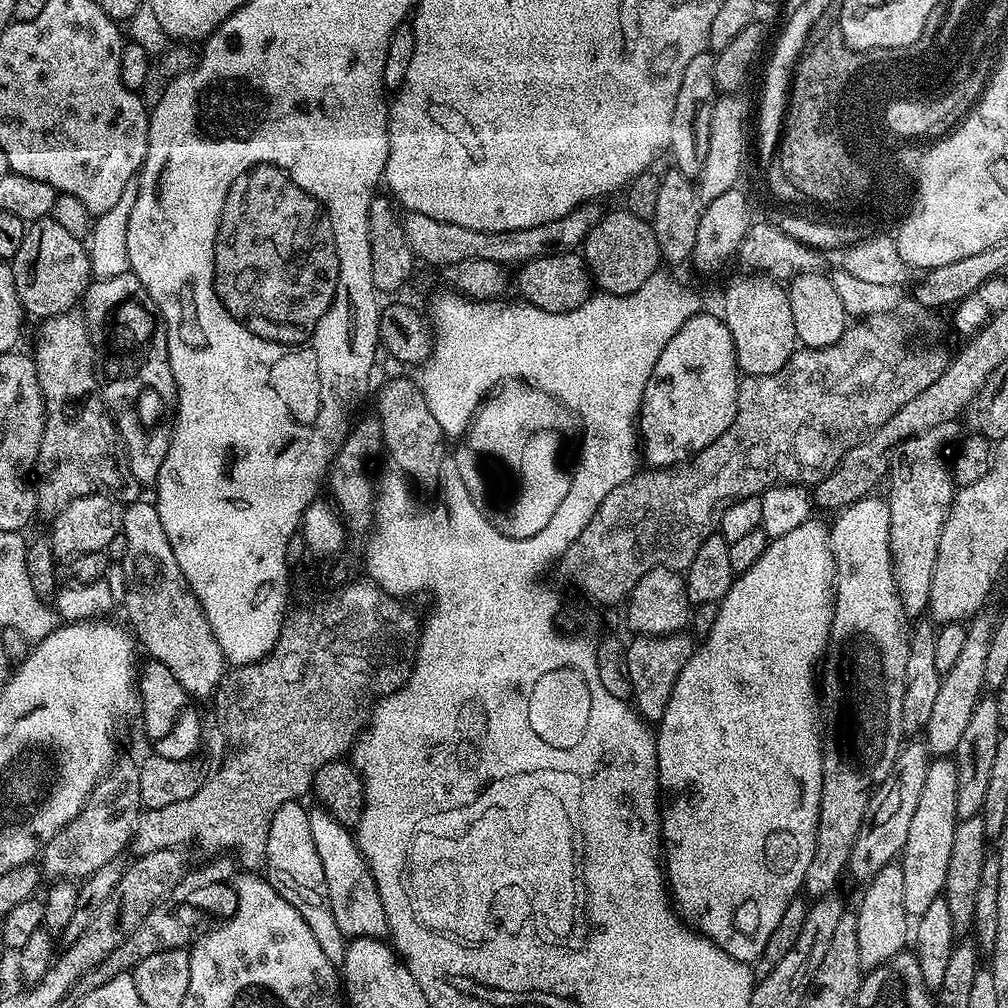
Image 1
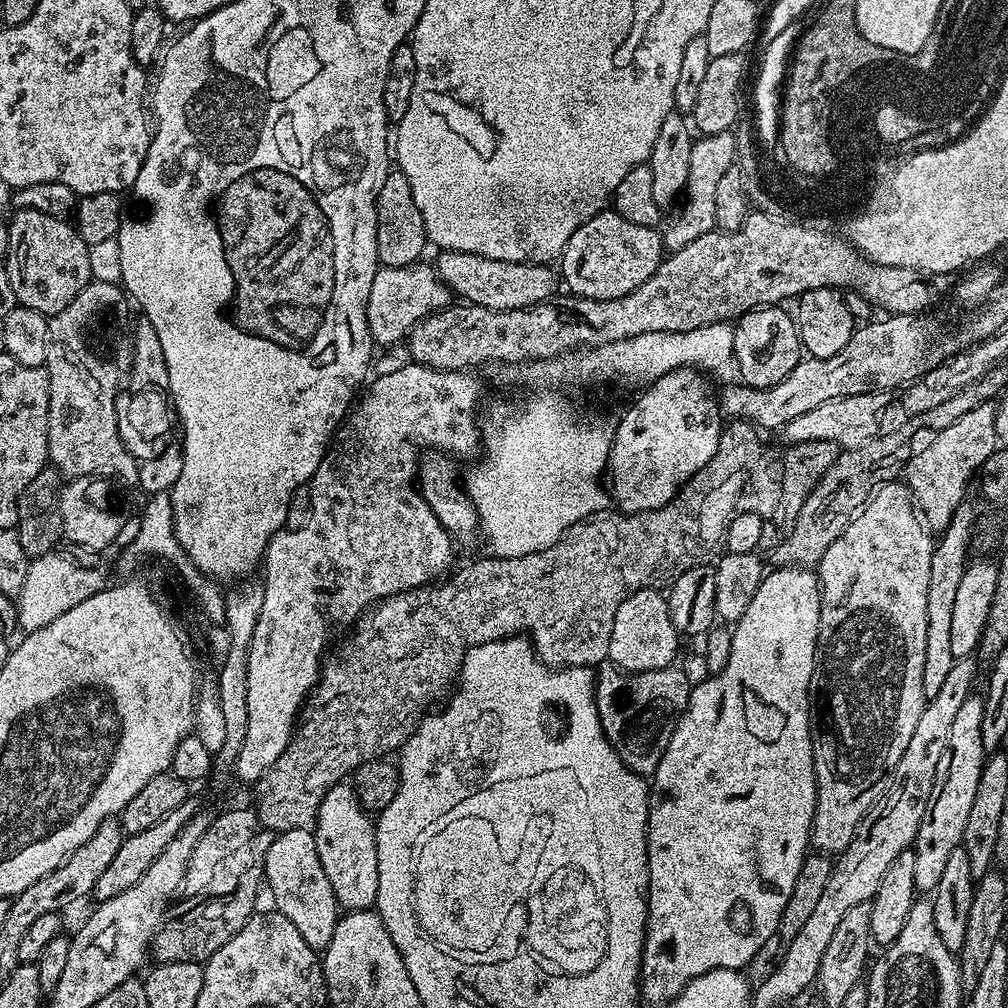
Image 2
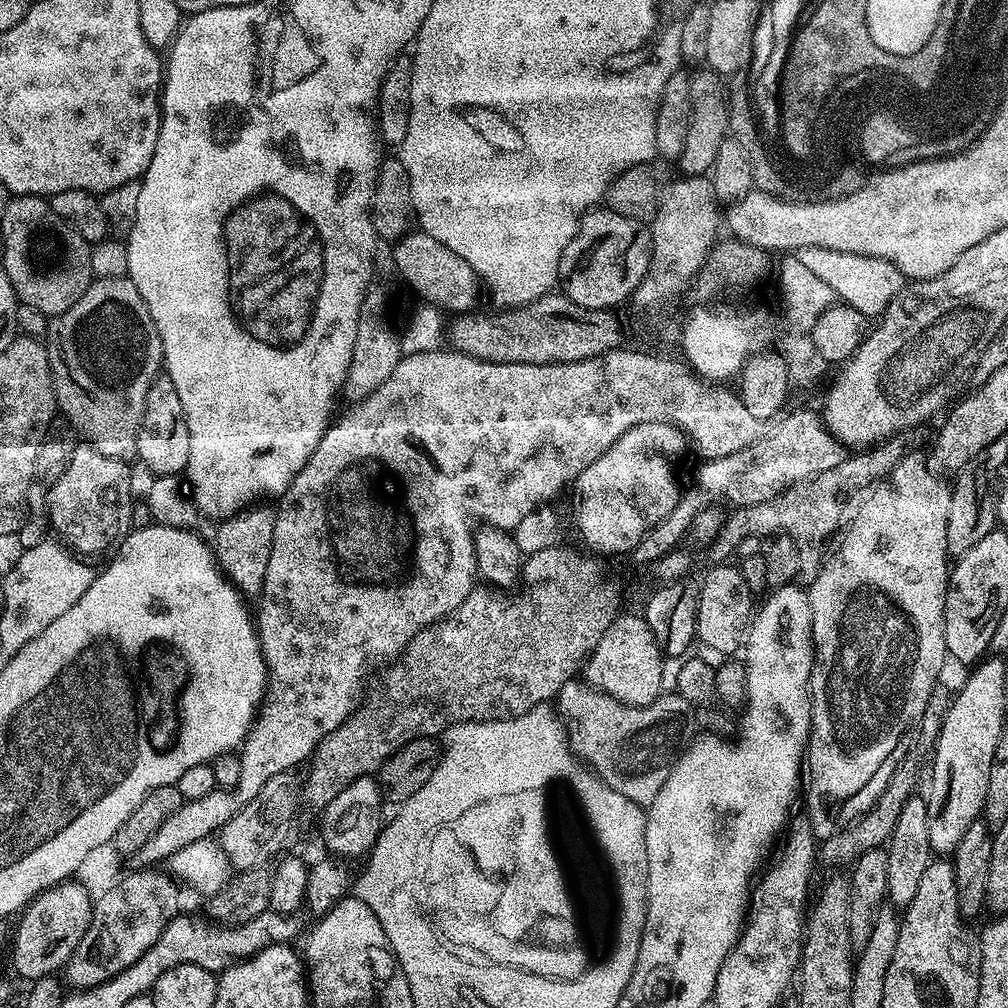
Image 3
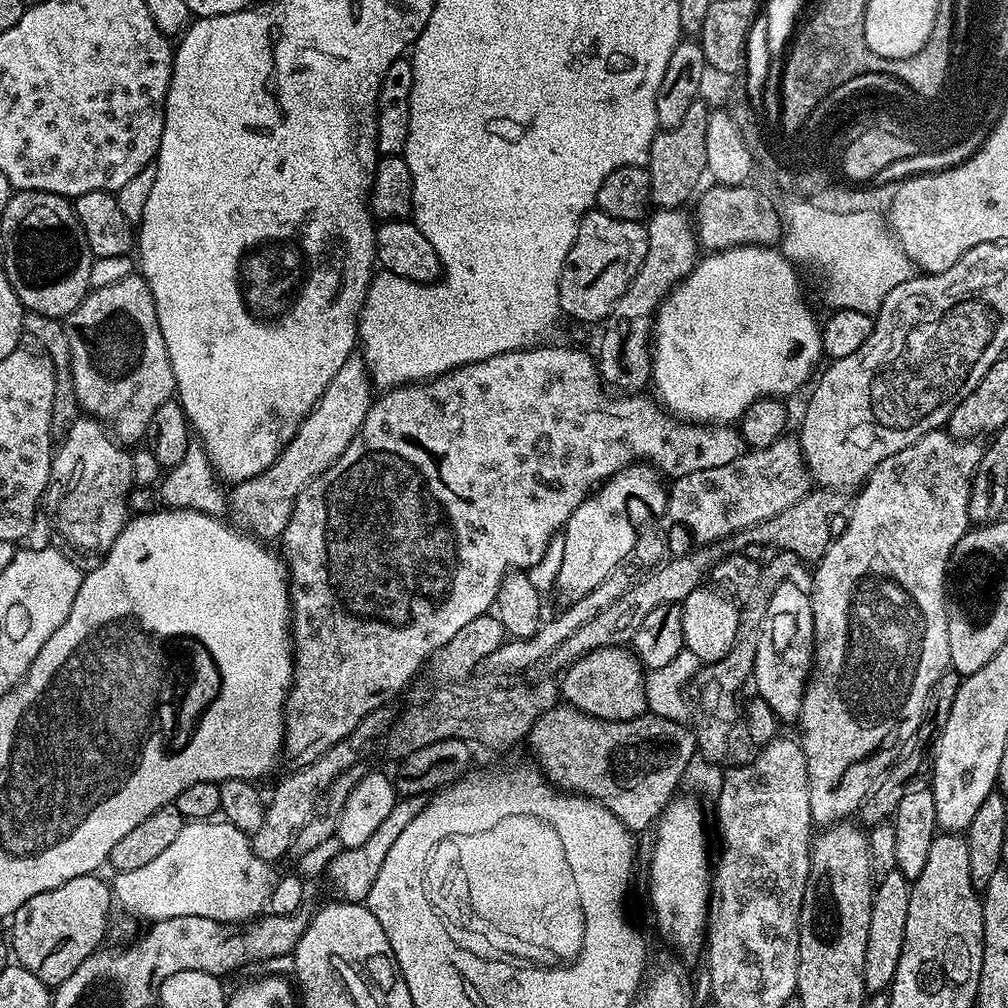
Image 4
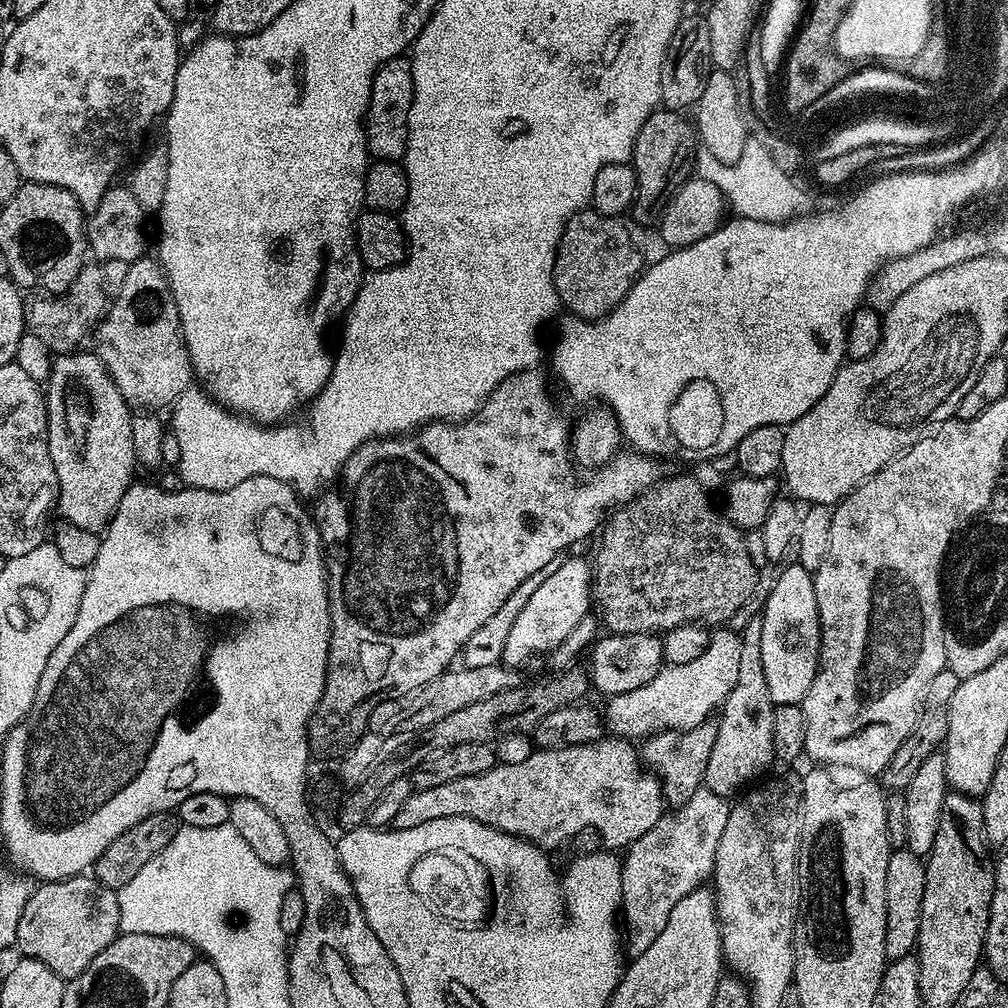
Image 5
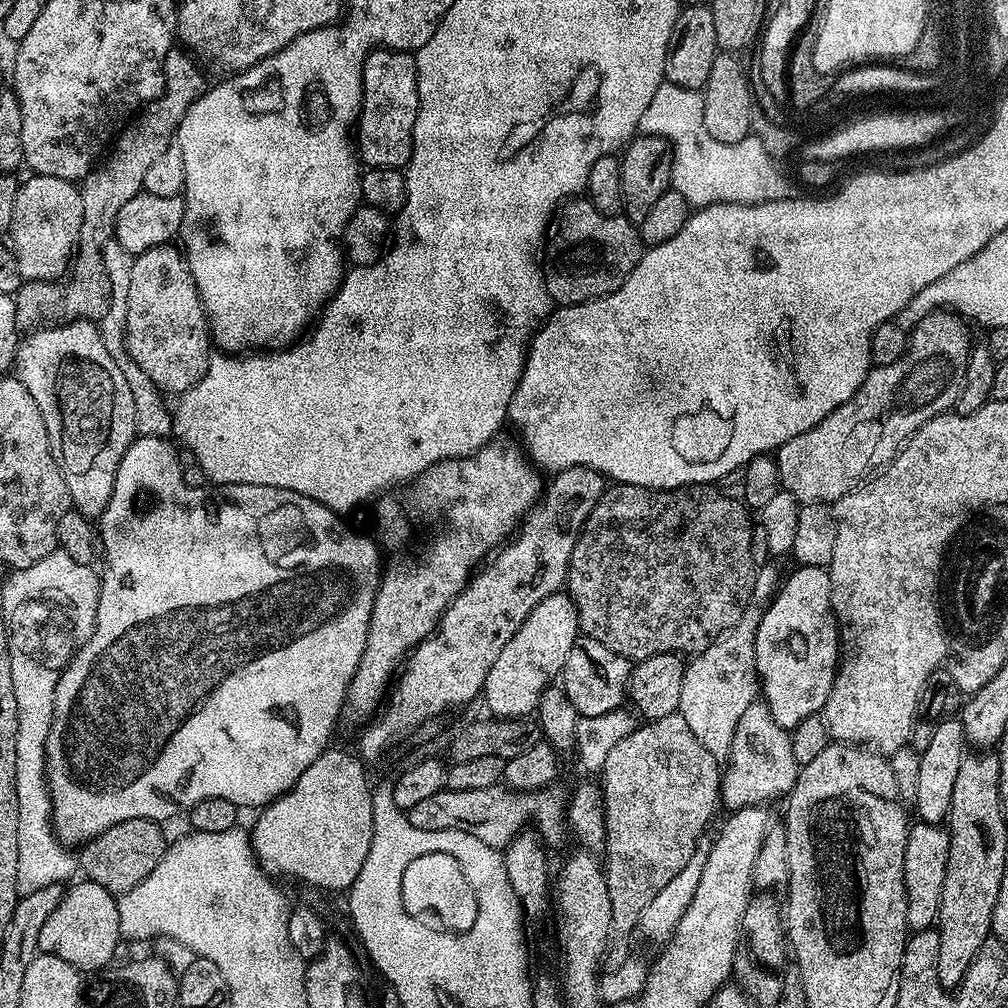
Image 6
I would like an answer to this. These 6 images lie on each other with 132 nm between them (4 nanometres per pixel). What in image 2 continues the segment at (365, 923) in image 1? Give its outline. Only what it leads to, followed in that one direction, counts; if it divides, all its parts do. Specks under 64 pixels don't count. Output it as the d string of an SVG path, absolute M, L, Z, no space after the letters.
M341 782L326 790L326 798L318 806L314 825L318 858L322 858L322 870L334 886L336 903L344 912L366 912L375 909L378 898L378 846L376 845L376 826L373 817L365 812L356 798L356 789L351 783Z

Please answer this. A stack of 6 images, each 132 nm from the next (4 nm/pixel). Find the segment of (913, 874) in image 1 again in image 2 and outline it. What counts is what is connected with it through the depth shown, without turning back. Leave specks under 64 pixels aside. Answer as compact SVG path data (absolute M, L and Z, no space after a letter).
M973 694L966 698L966 702L962 702L958 715L954 717L950 738L946 741L946 750L942 750L942 759L938 762L938 770L934 774L930 802L922 818L922 826L918 826L916 843L911 847L914 854L914 886L917 893L935 892L950 854L954 849L961 847L966 830L966 818L970 815L970 806L974 803L974 793L978 791L978 778L982 774L982 766L986 759L982 746L983 713L983 695Z

